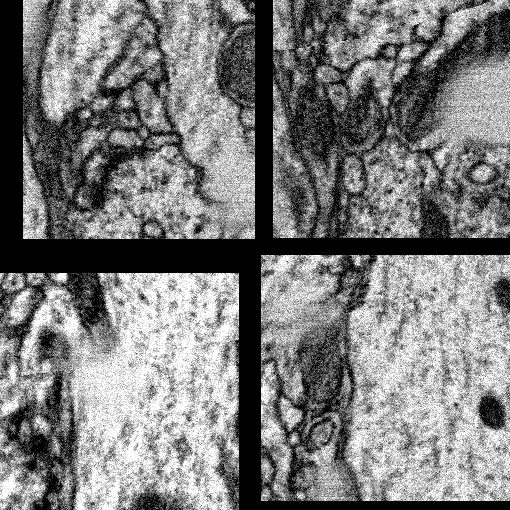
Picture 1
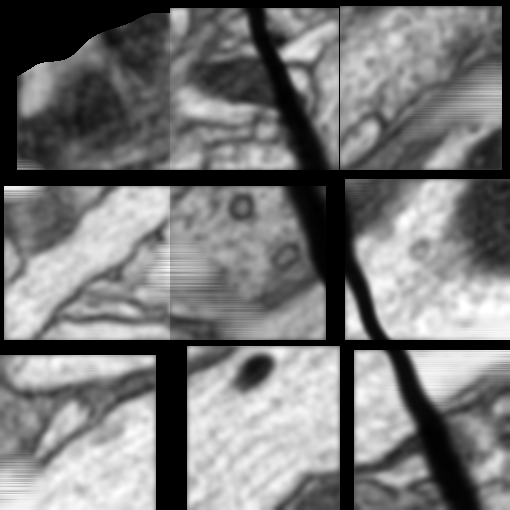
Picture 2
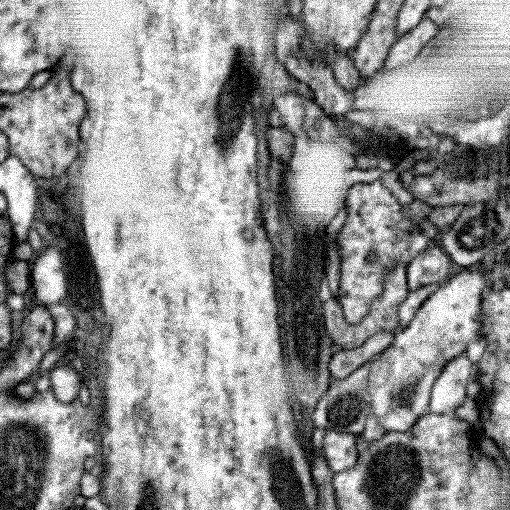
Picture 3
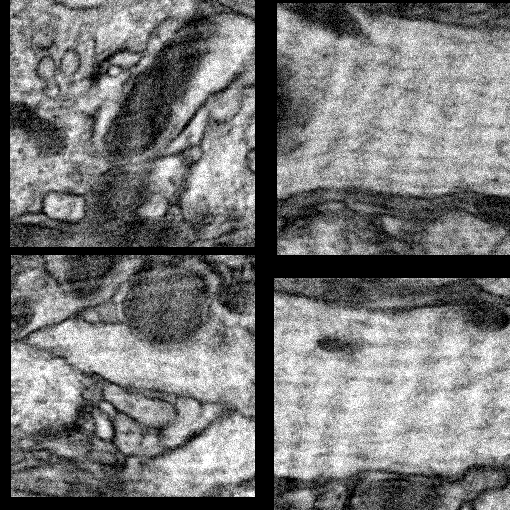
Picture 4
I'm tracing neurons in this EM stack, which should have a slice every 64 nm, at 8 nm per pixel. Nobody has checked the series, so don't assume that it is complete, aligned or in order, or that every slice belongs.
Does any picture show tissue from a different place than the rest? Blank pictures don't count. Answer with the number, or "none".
none

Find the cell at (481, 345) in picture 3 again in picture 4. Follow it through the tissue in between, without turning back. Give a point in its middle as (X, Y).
(127, 61)

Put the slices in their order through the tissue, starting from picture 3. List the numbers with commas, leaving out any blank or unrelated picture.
3, 4, 1, 2

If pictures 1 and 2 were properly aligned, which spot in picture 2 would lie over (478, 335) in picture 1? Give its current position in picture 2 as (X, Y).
(197, 420)

